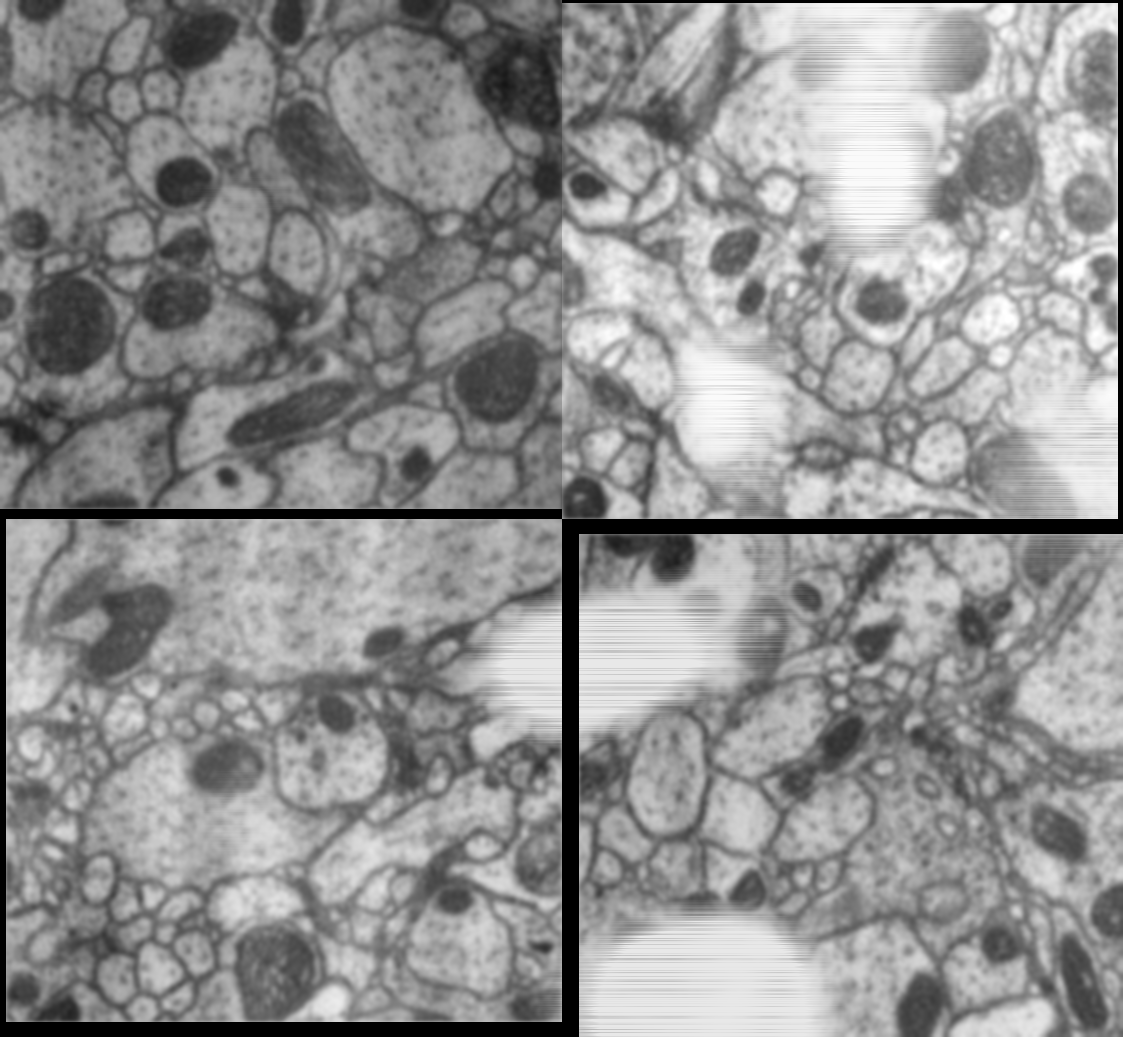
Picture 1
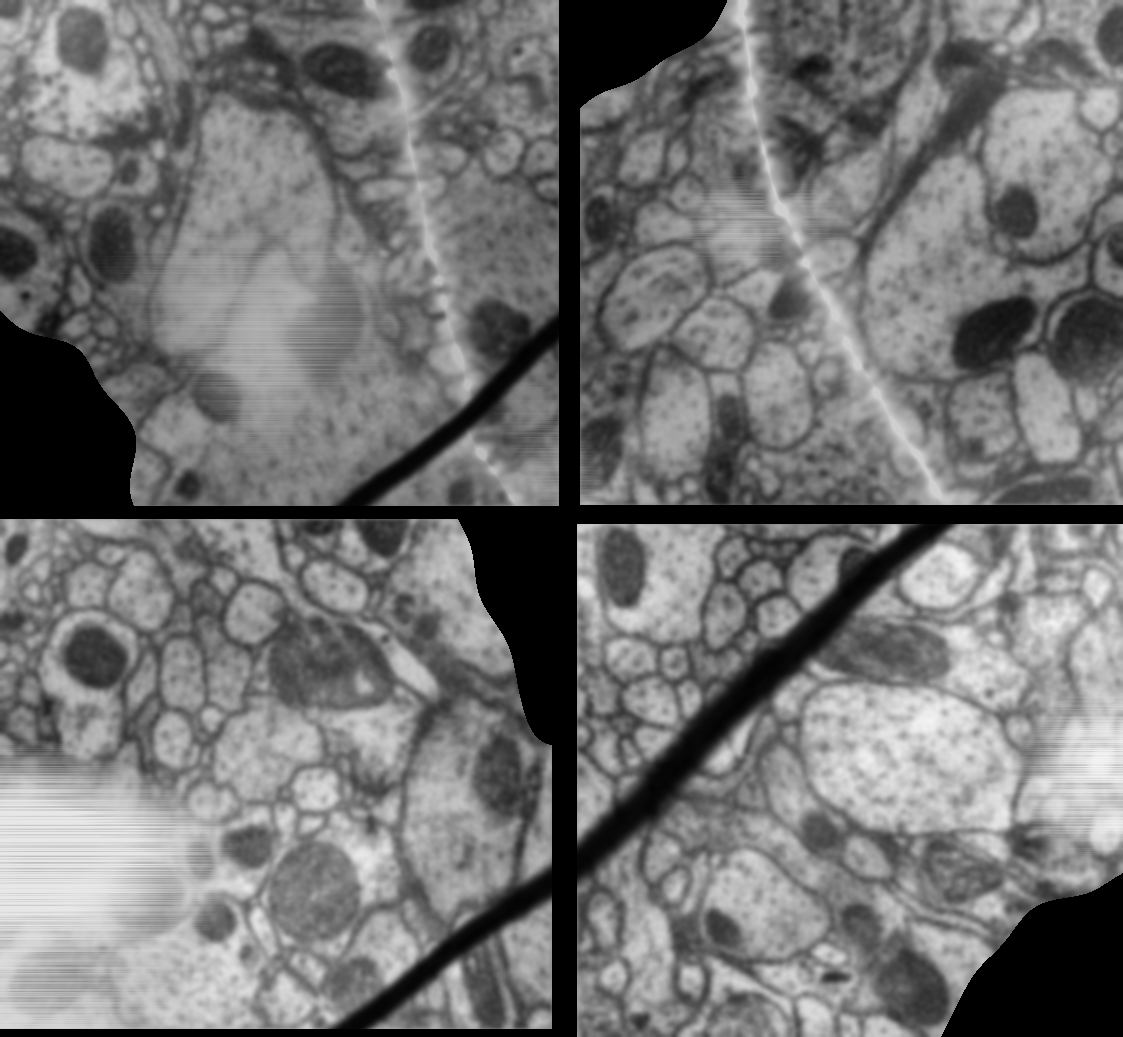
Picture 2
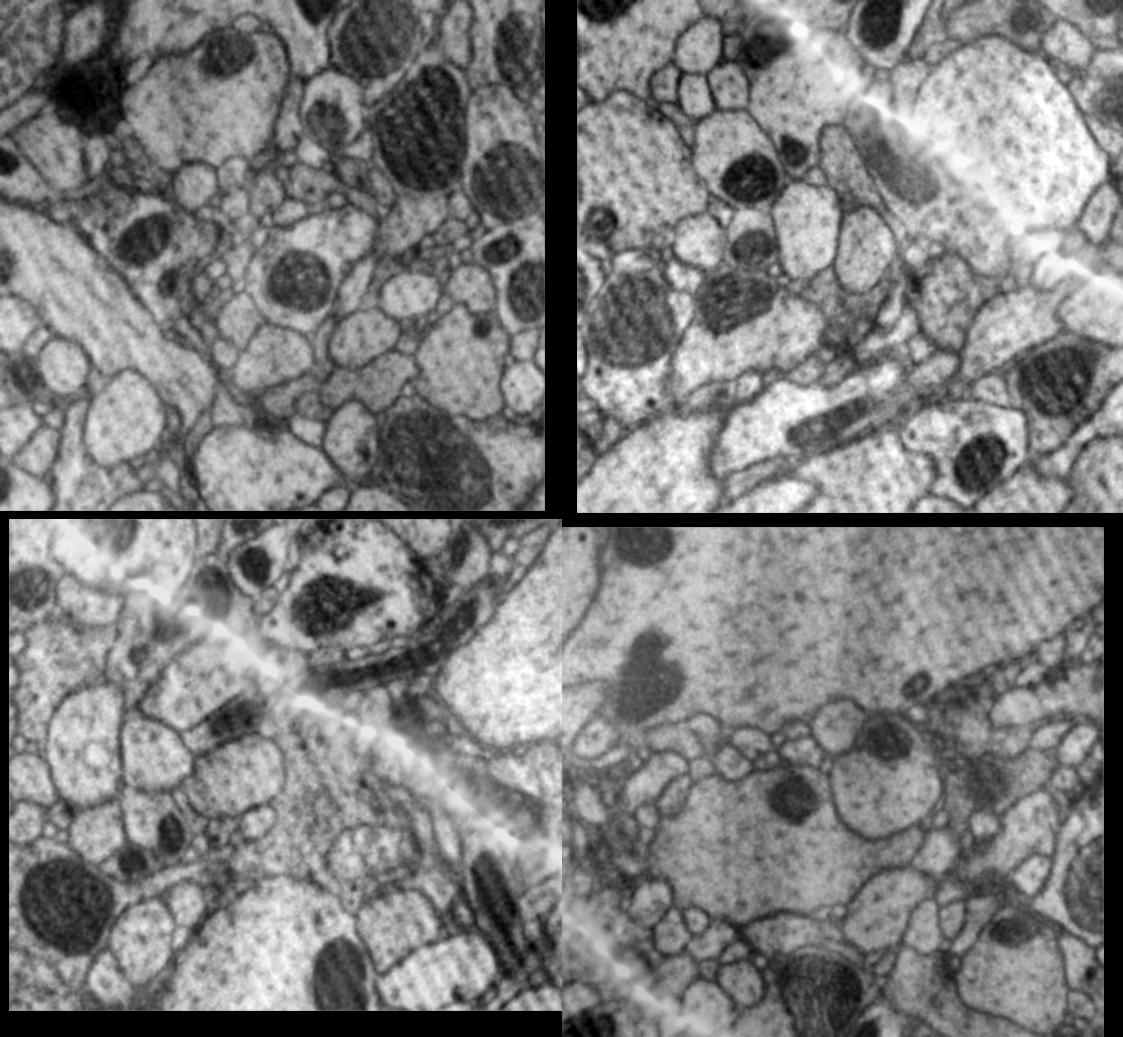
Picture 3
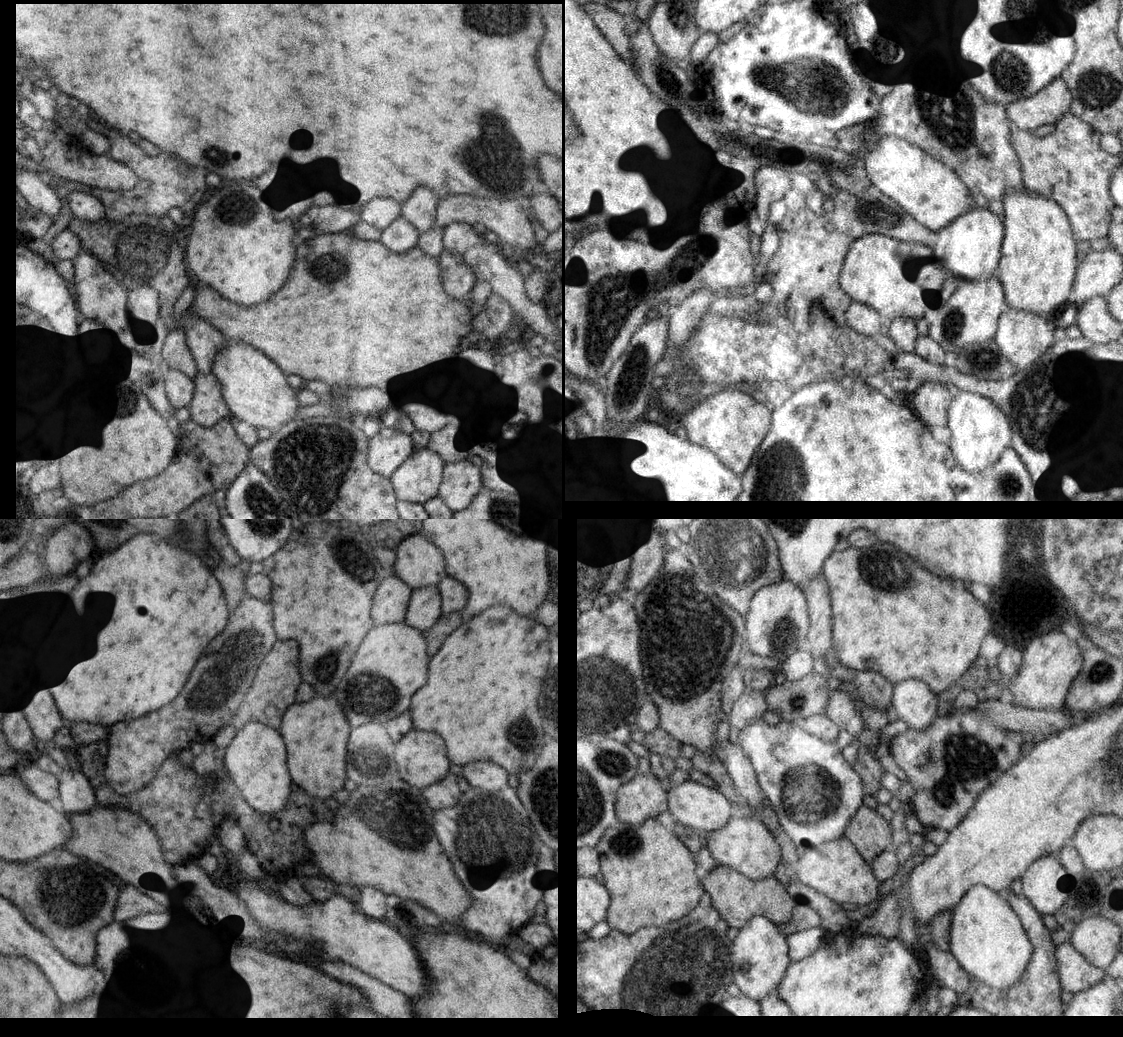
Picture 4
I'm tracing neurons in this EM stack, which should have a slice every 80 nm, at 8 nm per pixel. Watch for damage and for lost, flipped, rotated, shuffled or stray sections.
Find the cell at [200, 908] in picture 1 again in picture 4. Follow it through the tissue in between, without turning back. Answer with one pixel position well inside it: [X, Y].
[427, 416]

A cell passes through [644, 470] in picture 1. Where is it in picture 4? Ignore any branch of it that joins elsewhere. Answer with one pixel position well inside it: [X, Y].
[1075, 974]

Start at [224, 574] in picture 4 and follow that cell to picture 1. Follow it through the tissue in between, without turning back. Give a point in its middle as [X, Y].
[312, 62]

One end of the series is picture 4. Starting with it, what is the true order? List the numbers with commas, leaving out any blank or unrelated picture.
4, 3, 2, 1

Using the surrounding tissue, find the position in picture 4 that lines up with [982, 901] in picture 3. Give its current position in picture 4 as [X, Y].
[148, 370]

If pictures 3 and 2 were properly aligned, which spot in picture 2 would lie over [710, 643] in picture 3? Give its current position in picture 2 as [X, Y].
[336, 381]

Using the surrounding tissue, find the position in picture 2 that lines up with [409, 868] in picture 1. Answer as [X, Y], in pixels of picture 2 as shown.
[662, 901]

